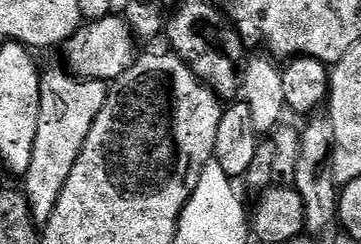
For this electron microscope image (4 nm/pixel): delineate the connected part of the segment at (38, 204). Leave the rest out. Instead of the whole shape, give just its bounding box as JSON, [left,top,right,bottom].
[22,69,109,226]

